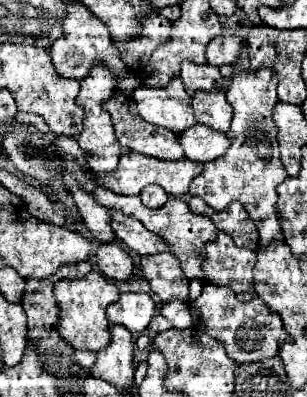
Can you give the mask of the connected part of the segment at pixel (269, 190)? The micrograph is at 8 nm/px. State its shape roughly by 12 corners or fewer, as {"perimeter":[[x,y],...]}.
{"perimeter":[[277,73],[235,75],[231,147],[189,195],[215,211],[243,203],[259,245],[285,241],[277,185]]}

